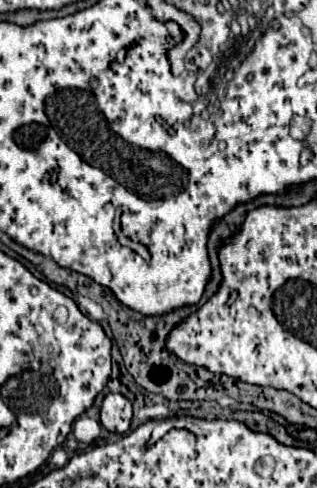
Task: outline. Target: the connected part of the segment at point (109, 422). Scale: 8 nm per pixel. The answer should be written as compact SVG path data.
M108 393L100 407L100 423L108 431L126 433L132 419L132 403L122 393Z

